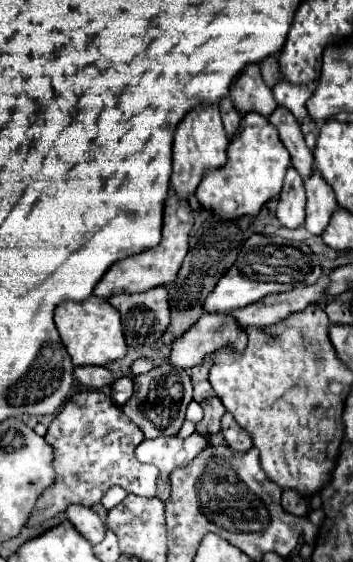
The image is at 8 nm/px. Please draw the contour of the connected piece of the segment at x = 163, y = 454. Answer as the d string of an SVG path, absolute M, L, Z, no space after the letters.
M193 433L187 439L181 437L157 437L157 439L145 439L137 445L135 457L141 463L151 463L159 469L159 487L157 497L161 501L169 499L169 473L175 467L187 465L201 449L209 445L207 435Z

